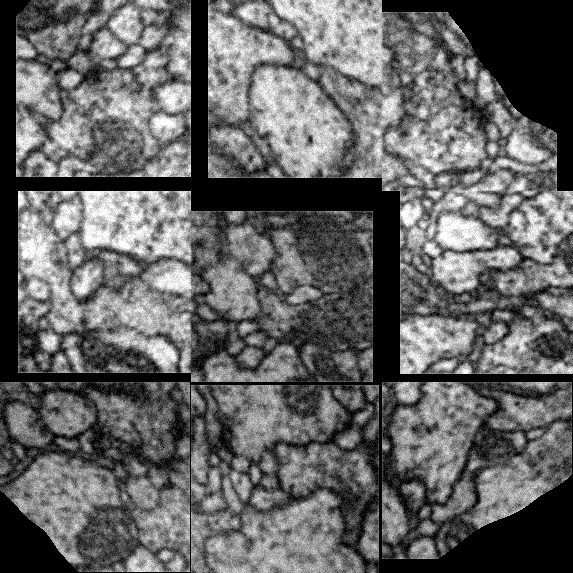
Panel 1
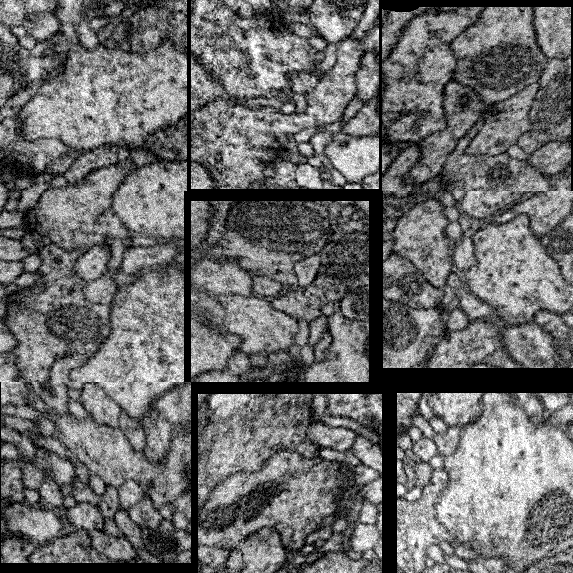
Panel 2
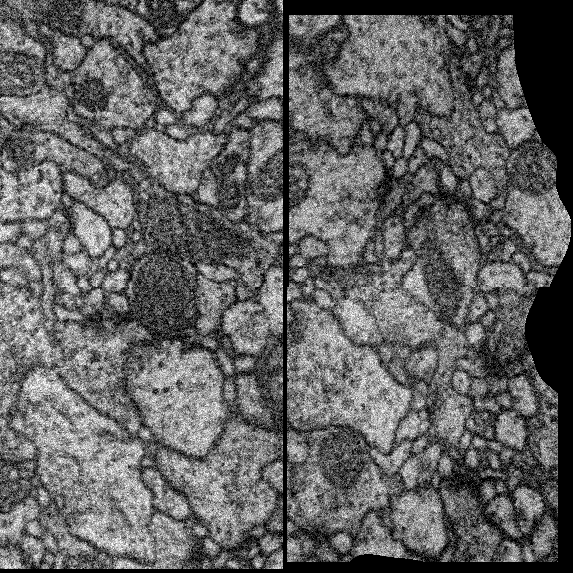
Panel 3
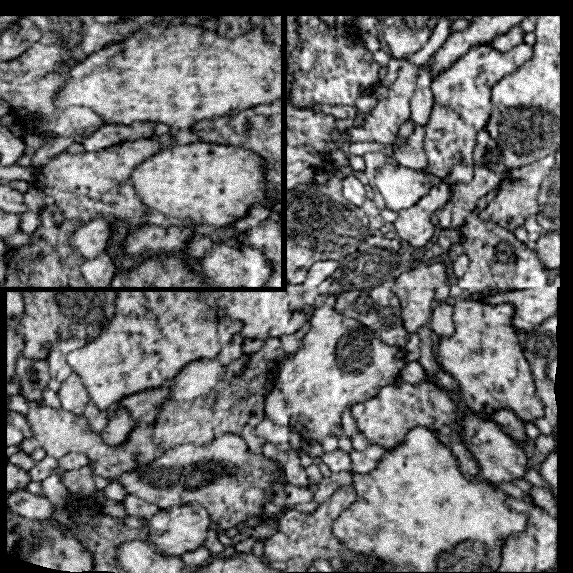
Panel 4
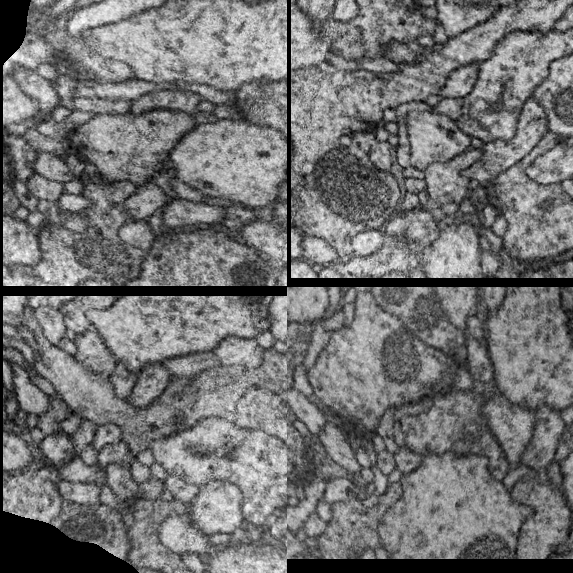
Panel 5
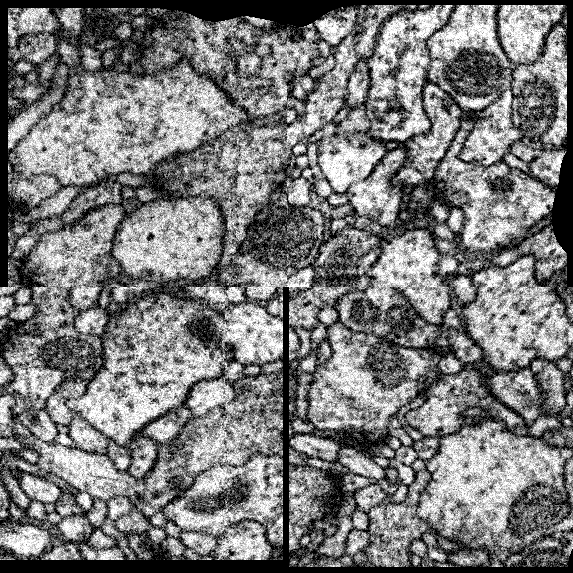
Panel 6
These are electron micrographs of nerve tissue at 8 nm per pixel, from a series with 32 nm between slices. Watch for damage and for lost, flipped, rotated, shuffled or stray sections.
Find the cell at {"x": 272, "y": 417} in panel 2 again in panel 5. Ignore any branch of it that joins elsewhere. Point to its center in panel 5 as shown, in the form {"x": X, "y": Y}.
{"x": 263, "y": 399}

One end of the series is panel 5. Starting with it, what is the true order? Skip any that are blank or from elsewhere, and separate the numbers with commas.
5, 6, 2, 4, 1, 3

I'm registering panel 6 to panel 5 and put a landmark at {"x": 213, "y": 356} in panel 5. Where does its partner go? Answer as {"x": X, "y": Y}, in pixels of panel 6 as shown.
{"x": 188, "y": 407}

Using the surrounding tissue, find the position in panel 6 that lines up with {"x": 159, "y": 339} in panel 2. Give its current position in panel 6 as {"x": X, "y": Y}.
{"x": 150, "y": 364}

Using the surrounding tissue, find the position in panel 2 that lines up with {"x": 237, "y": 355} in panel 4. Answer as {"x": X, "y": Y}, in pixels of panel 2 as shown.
{"x": 246, "y": 366}

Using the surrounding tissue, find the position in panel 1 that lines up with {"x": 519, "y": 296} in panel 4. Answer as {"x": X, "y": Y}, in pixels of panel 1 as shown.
{"x": 508, "y": 399}

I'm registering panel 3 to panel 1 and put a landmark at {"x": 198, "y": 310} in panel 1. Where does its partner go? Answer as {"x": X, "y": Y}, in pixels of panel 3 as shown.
{"x": 313, "y": 287}

